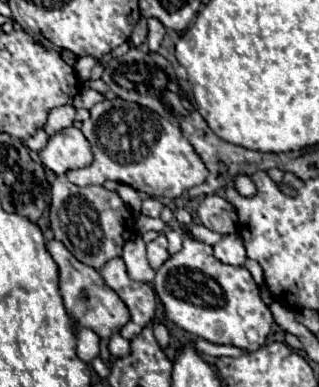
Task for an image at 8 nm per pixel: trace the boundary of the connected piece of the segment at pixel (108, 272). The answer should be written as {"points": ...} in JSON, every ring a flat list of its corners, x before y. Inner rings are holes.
{"points":[[120,257,110,259,102,269,102,277,110,277,110,289,124,301,130,311,130,321,120,329,120,335,130,339,152,323,156,311,156,293,148,283,132,281,126,273,126,265]]}

